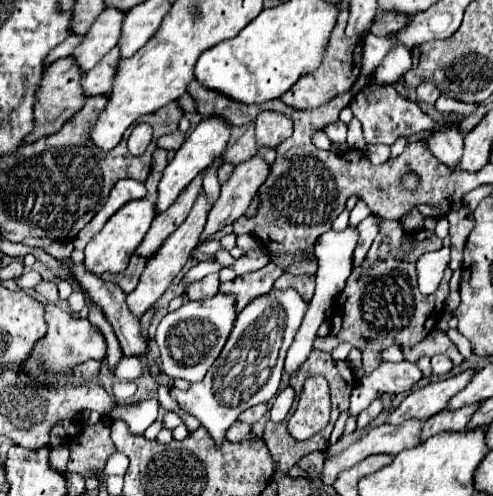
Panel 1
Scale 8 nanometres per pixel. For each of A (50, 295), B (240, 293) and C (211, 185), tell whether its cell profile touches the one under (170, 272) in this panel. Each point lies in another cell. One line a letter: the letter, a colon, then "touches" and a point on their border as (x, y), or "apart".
A: apart
B: apart
C: touches (206, 199)

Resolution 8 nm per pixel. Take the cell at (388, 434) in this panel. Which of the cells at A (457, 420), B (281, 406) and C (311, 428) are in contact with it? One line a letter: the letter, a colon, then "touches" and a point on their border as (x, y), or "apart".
A: touches (421, 430)
B: apart
C: apart

